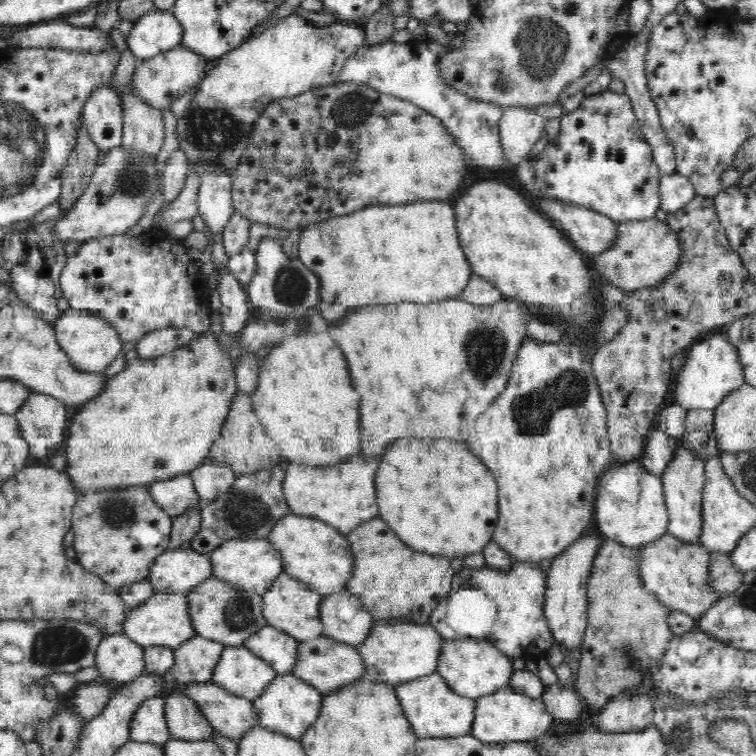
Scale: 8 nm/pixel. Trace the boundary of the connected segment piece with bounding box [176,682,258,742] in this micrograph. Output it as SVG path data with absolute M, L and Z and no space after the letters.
M212 682L178 685L176 690L183 691L183 694L186 694L188 698L198 703L199 710L202 711L204 718L207 718L207 721L211 723L212 729L231 741L241 741L244 738L244 734L250 732L252 727L258 724L256 722L254 702L250 699L230 694L220 685Z

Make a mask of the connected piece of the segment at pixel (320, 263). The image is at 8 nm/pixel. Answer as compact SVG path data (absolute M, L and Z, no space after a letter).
M414 202L414 204L404 204L404 206L368 206L362 210L356 210L356 214L346 214L324 222L310 224L301 231L301 237L298 247L298 258L304 267L314 273L321 282L319 291L319 300L316 308L320 310L320 315L324 316L328 322L338 320L342 316L346 316L348 312L344 308L358 308L358 306L372 306L372 304L396 304L396 302L438 302L448 298L452 299L458 297L460 293L464 292L464 288L468 285L470 278L473 276L472 267L464 255L464 250L460 246L459 234L456 226L454 226L454 206L446 204L446 202Z

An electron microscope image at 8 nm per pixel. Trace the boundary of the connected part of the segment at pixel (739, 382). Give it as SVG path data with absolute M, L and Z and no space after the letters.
M724 330L691 345L685 362L682 370L675 375L676 402L685 409L714 409L725 397L745 384L740 357Z

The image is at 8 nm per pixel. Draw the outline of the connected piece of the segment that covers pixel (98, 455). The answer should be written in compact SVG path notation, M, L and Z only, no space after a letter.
M214 332L198 336L188 346L160 357L136 358L110 380L100 395L72 416L63 442L63 454L67 460L64 470L71 475L71 482L78 487L80 496L108 488L136 484L149 486L198 468L209 458L209 450L223 429L231 402L239 393L236 374L232 374Z

